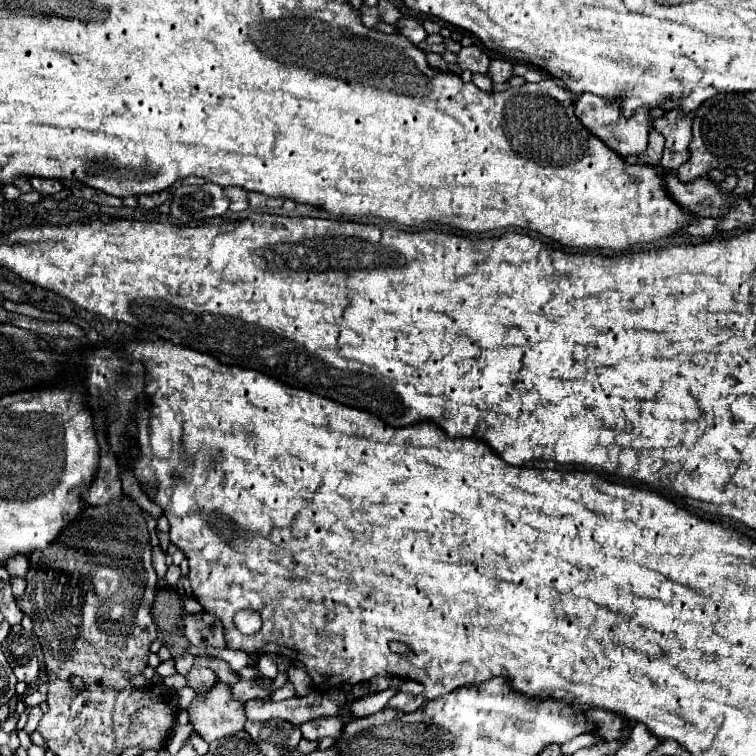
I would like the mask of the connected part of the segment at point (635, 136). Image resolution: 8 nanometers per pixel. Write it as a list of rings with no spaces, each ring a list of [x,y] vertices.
[[[583,93],[575,101],[575,113],[577,113],[577,119],[585,125],[585,129],[589,129],[589,133],[595,133],[595,137],[601,137],[601,141],[605,141],[605,145],[609,145],[609,149],[613,149],[615,153],[621,153],[621,157],[641,155],[647,149],[649,109],[639,109],[627,119],[621,115],[617,103],[605,103],[603,99],[591,93]]]

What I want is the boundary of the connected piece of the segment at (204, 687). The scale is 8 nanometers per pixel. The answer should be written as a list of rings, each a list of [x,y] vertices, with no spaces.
[[[193,666],[186,675],[188,686],[200,693],[203,697],[217,682],[217,676],[211,669]]]

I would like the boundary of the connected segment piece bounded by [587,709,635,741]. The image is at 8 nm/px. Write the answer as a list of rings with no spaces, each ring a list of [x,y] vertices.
[[[589,709],[587,715],[589,715],[591,719],[595,719],[597,723],[601,723],[599,733],[601,733],[603,739],[607,739],[607,741],[617,741],[617,739],[621,739],[621,737],[623,737],[621,731],[623,731],[625,727],[633,727],[633,725],[635,725],[633,721],[629,721],[629,719],[625,719],[625,717],[617,717],[617,713],[605,713],[603,709]]]

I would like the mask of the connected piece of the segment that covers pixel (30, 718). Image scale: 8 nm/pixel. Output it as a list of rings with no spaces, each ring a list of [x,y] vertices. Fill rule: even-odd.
[[[35,705],[35,707],[29,711],[29,715],[27,715],[27,725],[25,725],[25,731],[27,731],[27,733],[33,733],[33,731],[37,729],[37,725],[39,725],[41,717],[43,717],[41,707],[39,707],[39,705]]]

